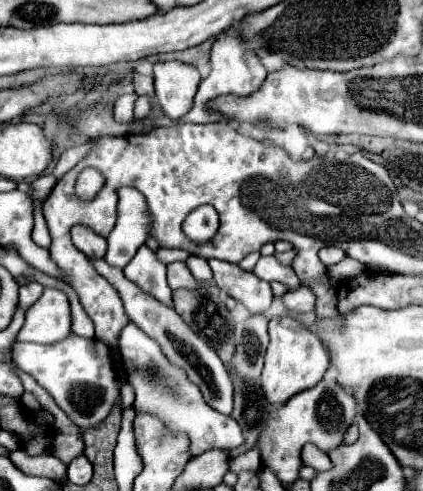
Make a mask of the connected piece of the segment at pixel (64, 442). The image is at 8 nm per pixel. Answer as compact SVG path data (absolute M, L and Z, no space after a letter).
M57 433L53 439L53 455L59 457L63 463L71 463L75 457L83 455L83 439L79 435L63 435Z

